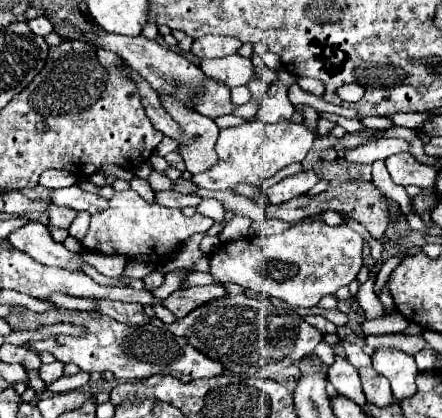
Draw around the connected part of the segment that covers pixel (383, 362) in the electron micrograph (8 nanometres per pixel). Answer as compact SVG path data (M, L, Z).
M376 348L372 354L372 368L390 380L396 400L410 398L416 394L414 378L418 374L412 356L398 348Z

